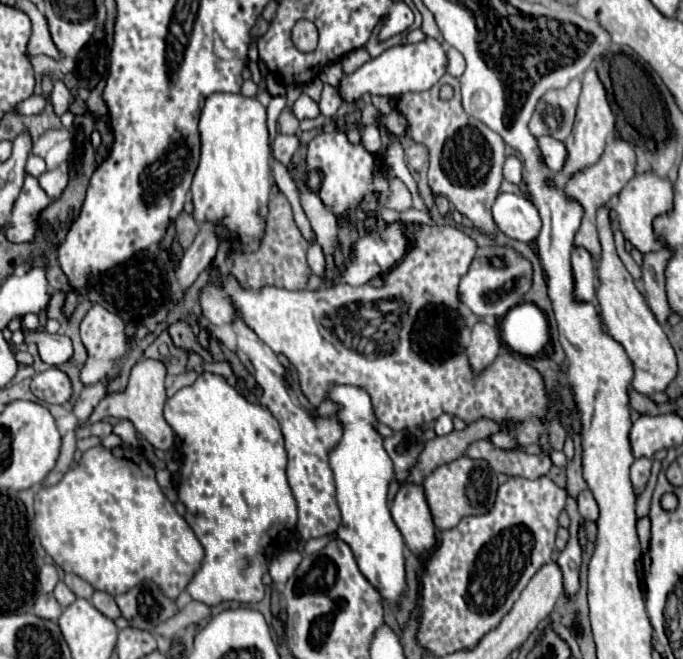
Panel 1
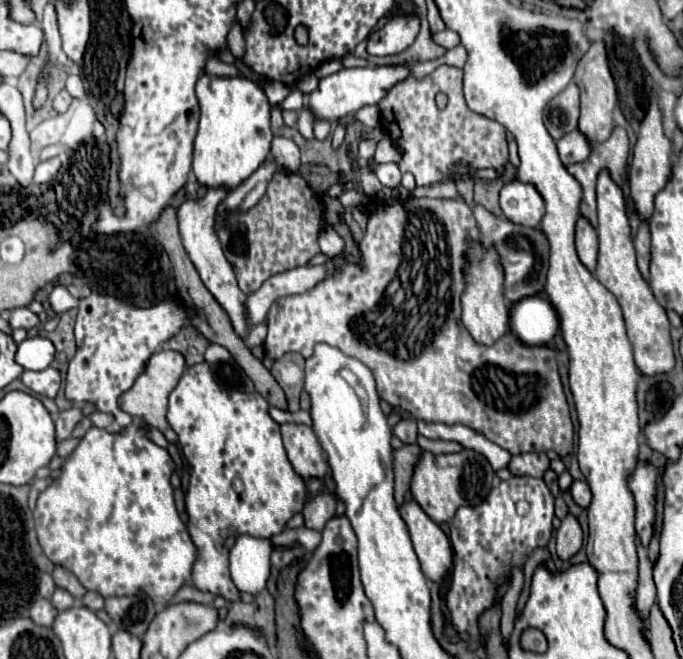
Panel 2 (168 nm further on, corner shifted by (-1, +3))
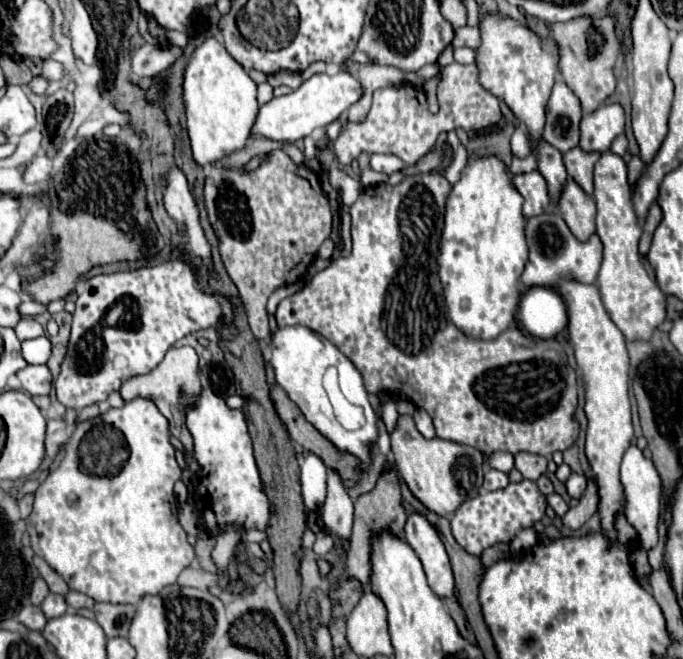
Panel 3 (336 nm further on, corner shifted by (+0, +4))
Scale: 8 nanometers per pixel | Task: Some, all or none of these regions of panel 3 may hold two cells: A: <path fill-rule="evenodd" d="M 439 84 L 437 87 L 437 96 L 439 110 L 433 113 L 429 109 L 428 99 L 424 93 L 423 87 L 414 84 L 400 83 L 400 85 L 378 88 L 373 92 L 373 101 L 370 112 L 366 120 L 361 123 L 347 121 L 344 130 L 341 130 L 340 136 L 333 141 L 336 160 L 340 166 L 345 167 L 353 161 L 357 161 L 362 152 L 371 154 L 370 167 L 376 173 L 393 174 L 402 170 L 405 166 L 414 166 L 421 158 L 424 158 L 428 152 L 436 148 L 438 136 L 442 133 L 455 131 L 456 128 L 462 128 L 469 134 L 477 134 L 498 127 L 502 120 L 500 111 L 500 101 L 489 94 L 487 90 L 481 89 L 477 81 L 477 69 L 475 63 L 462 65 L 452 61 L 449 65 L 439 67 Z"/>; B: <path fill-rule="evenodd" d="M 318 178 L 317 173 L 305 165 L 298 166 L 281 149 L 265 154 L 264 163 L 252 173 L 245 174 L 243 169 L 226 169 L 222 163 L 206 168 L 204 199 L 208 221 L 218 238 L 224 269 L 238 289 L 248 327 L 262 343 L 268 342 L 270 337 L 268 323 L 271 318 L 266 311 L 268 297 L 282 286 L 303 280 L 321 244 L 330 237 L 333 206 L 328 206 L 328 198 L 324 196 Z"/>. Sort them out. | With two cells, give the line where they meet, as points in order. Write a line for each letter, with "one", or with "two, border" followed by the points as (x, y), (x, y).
A: two, border (370, 153), (391, 153), (405, 165)
B: one

